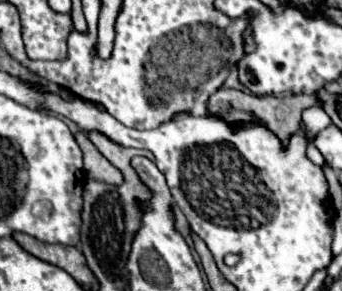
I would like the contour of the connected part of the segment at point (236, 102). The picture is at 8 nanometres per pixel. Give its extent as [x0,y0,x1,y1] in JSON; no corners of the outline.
[207,89,321,143]

